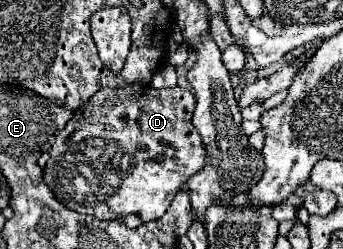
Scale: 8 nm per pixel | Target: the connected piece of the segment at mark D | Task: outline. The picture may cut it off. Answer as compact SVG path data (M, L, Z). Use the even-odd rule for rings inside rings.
M127 84L123 88L101 88L83 104L55 138L51 158L45 166L43 180L55 198L85 216L99 220L119 220L129 228L161 218L171 204L175 192L191 174L203 168L205 148L199 132L191 124L195 96L191 90L175 86L169 90L153 90L143 84Z

